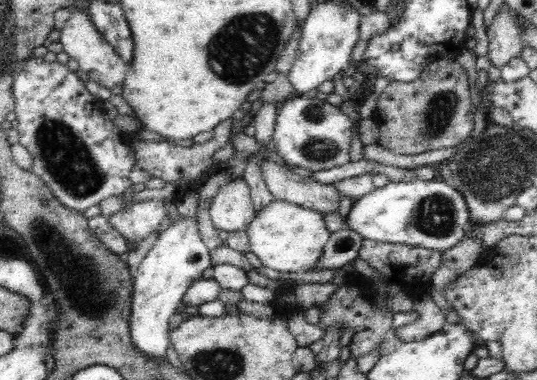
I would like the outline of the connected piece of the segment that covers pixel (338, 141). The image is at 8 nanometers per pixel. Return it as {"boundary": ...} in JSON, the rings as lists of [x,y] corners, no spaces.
{"boundary":[[[295,94],[278,108],[272,141],[275,143],[276,152],[288,166],[299,166],[317,172],[349,161],[352,128],[351,119],[337,105],[317,97],[307,99]]]}

